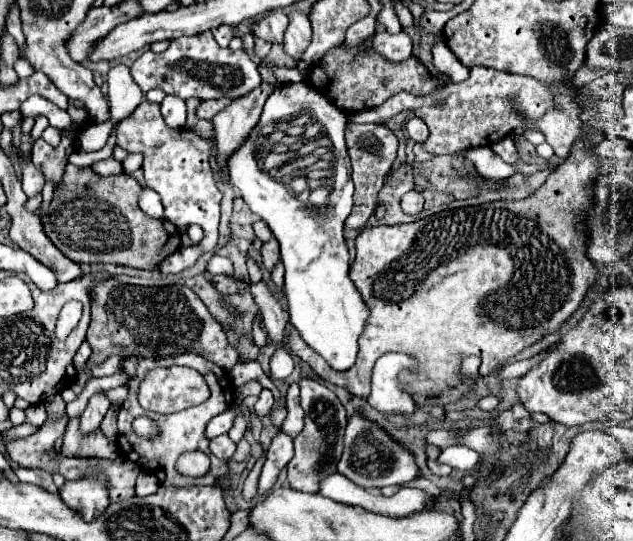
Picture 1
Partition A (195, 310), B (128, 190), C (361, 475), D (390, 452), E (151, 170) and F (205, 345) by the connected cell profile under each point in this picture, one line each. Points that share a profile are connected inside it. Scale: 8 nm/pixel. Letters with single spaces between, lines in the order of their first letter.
A F
B
C D
E

